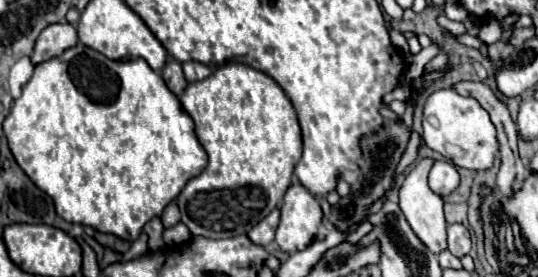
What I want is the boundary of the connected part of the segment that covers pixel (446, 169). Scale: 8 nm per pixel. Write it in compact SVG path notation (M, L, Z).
M436 160L432 164L428 184L438 196L448 196L458 188L458 170L446 160Z

